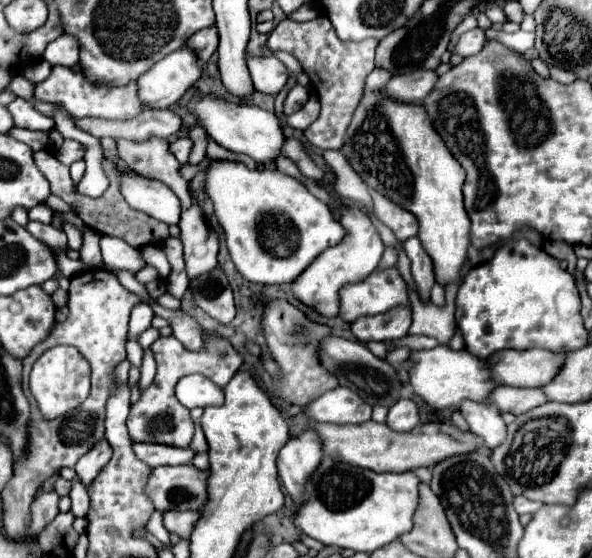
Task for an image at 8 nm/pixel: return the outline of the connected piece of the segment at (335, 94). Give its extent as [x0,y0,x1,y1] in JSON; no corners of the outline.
[268,16,378,150]

